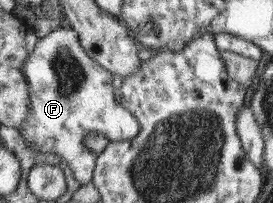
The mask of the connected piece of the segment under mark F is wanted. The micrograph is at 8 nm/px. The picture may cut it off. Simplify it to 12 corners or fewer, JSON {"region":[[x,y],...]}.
{"region":[[67,24],[39,38],[17,129],[78,181],[84,136],[134,138],[112,74]]}

